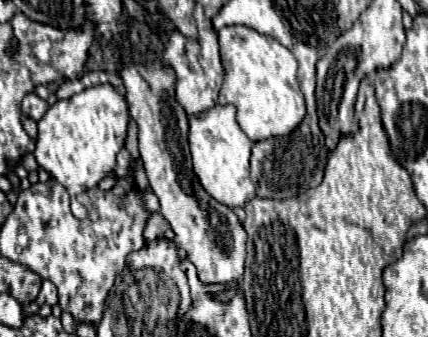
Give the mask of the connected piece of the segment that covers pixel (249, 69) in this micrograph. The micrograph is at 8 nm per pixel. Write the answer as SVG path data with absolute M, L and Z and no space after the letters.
M245 25L223 27L219 31L219 45L221 45L221 61L223 61L225 77L217 103L221 105L231 103L237 107L237 123L245 131L245 135L251 141L261 141L269 137L289 135L291 131L295 131L297 123L301 123L301 119L305 117L305 99L297 83L297 59L293 57L293 53L281 43L277 43L277 39L273 39L271 35L257 33L255 29Z

